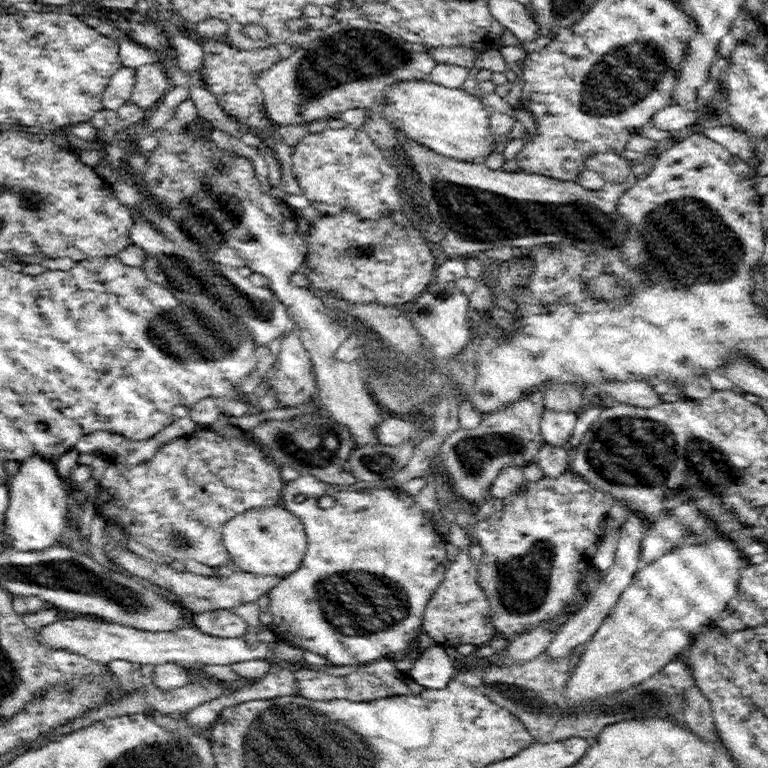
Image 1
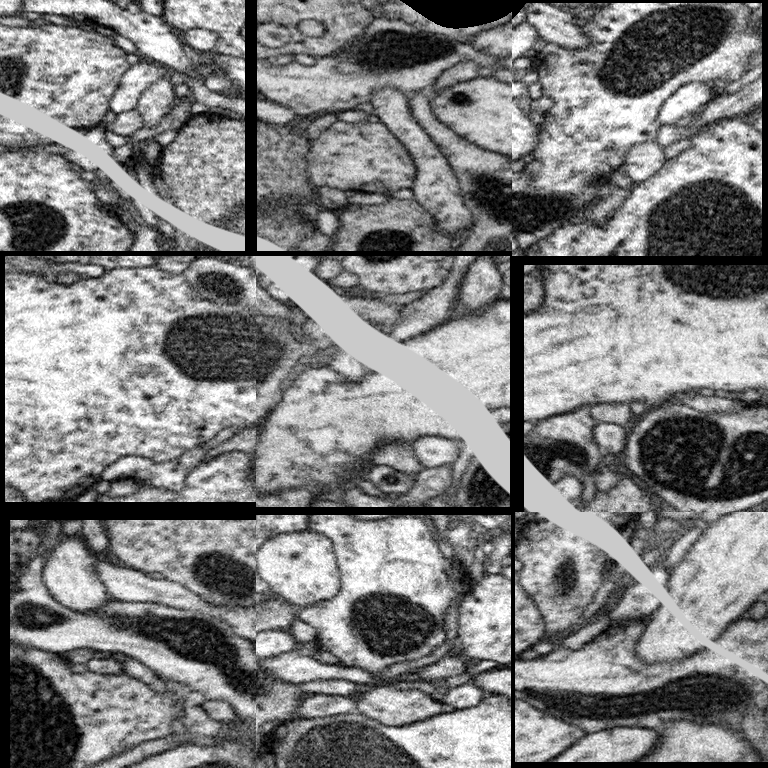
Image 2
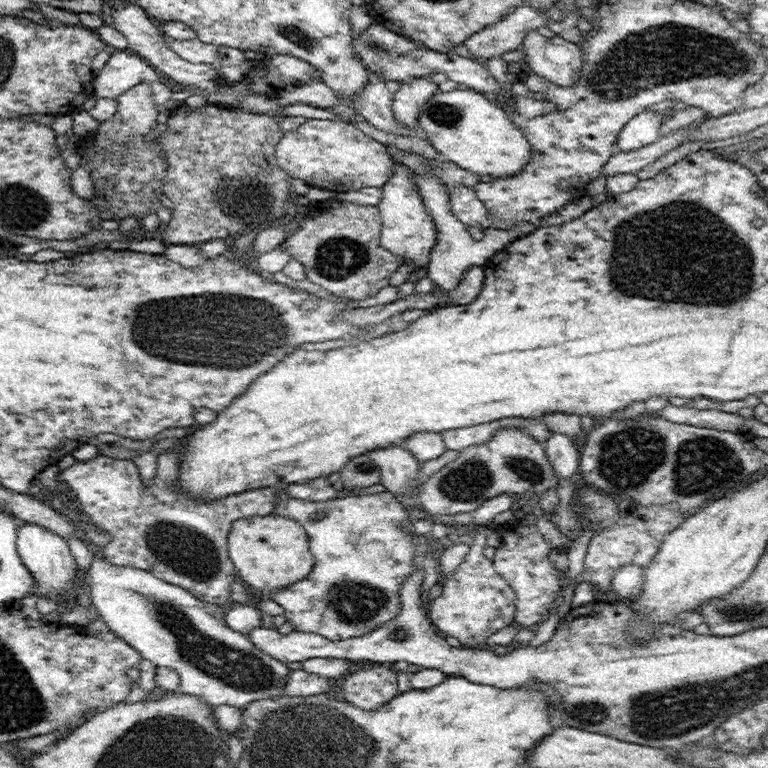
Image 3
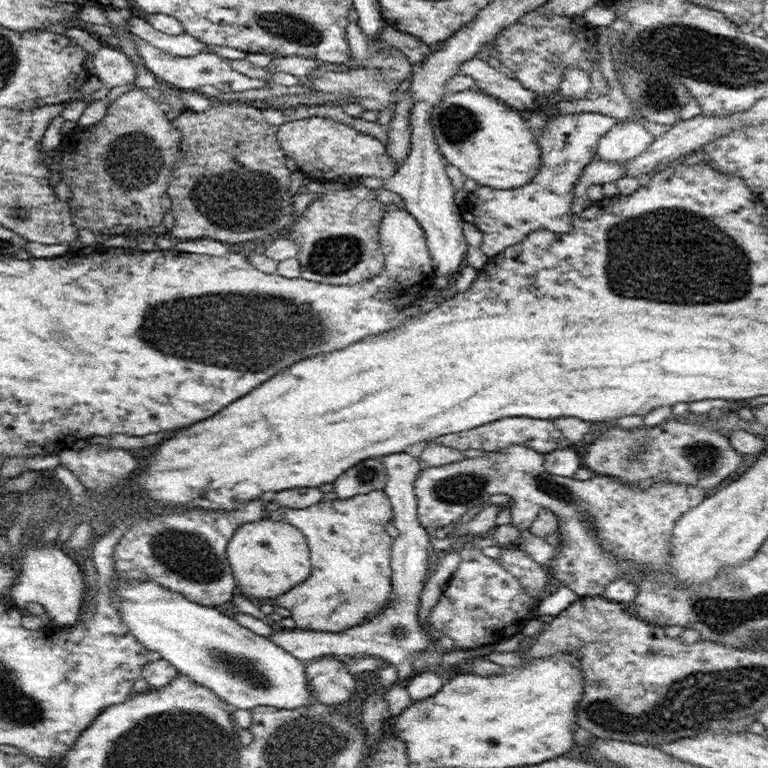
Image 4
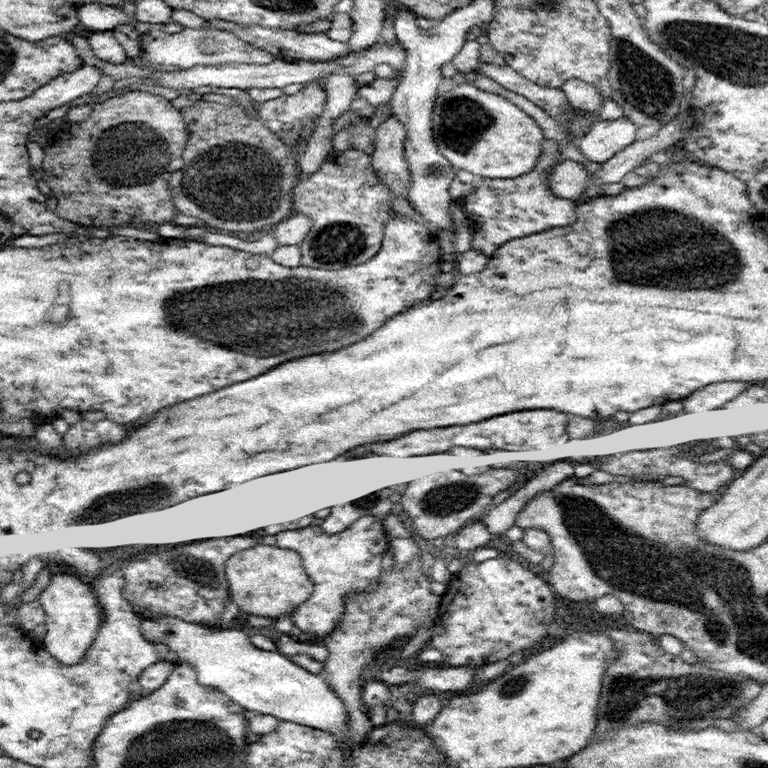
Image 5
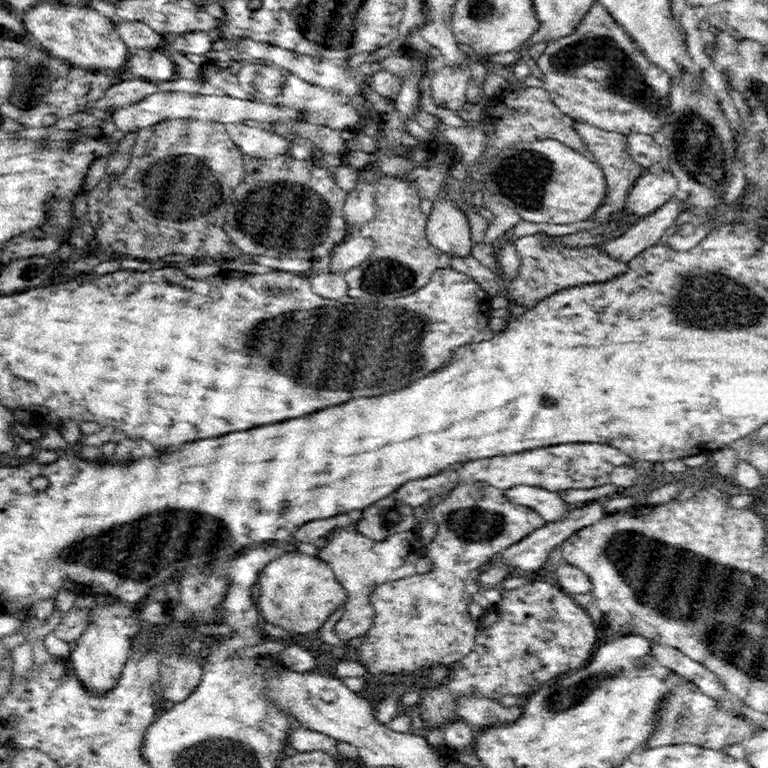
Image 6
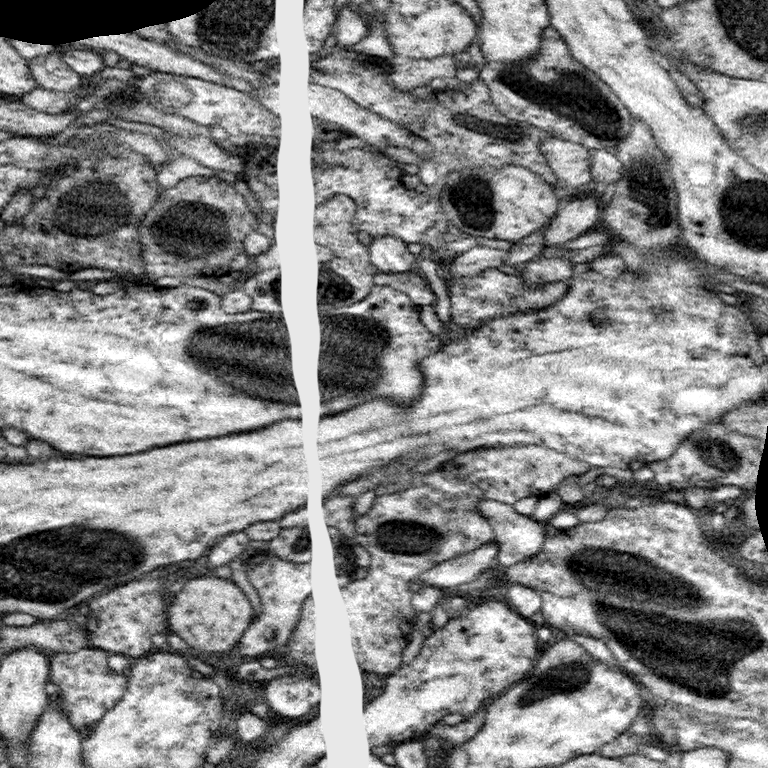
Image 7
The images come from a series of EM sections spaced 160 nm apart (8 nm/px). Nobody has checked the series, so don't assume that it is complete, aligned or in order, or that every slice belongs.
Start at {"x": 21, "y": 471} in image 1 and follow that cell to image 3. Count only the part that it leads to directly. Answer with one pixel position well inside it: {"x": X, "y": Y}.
{"x": 47, "y": 555}

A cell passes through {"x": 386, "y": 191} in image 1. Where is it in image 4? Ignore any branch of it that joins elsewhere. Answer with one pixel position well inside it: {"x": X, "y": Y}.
{"x": 325, "y": 150}

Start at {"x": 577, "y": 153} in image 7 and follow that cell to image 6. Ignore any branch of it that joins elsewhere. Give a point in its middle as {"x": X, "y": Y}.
{"x": 610, "y": 149}

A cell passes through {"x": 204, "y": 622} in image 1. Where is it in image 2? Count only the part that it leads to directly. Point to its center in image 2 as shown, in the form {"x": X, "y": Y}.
{"x": 270, "y": 643}

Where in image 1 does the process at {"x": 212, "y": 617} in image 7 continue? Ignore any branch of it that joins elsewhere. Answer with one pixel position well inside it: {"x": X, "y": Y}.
{"x": 267, "y": 541}

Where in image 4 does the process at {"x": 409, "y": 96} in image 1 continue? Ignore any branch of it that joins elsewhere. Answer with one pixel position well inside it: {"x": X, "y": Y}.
{"x": 484, "y": 139}

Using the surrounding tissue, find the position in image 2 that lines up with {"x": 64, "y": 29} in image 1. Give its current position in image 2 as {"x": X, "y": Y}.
{"x": 75, "y": 37}

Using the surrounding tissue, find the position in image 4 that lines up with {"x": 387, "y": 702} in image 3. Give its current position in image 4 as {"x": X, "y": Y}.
{"x": 387, "y": 702}

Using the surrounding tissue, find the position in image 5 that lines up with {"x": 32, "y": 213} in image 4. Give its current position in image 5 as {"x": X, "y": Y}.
{"x": 30, "y": 202}

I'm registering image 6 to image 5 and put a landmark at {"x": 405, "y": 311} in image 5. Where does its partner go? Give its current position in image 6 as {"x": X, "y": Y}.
{"x": 450, "y": 349}

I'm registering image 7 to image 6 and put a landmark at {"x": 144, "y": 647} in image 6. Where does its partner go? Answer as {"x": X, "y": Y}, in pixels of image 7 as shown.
{"x": 62, "y": 663}

